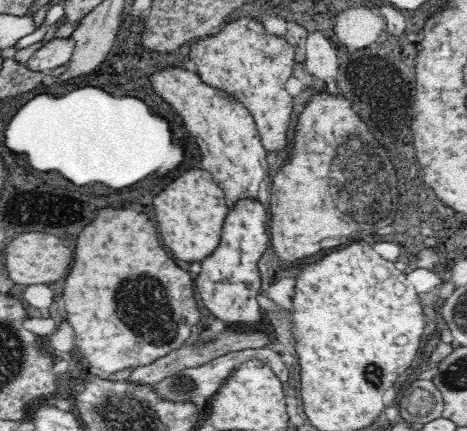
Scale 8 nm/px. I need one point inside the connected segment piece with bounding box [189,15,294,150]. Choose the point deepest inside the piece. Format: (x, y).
(243, 59)

